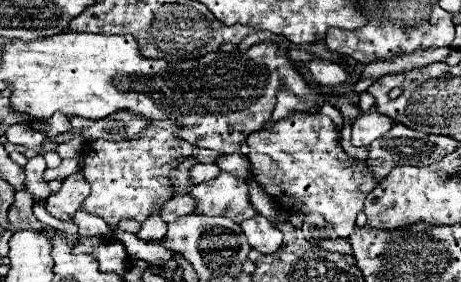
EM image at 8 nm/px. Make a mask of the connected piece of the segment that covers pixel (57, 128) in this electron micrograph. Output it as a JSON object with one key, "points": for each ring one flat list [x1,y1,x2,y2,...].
{"points":[[54,114,54,118,48,118,46,122,50,124,50,130,44,132,46,136,56,136,56,134,62,134,62,132,70,130,70,120,64,114]]}

